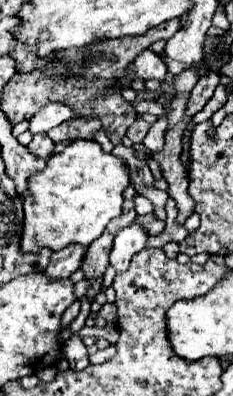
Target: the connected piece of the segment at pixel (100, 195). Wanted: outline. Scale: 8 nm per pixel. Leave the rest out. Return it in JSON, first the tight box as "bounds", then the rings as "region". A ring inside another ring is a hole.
{"bounds":[20,142,130,254],"region":[[[72,142],[62,152],[48,158],[44,170],[28,178],[28,192],[24,202],[24,230],[20,250],[26,254],[40,248],[62,250],[68,244],[88,248],[108,226],[108,222],[122,214],[122,192],[130,176],[124,162],[112,154],[104,154],[98,142]]]}

